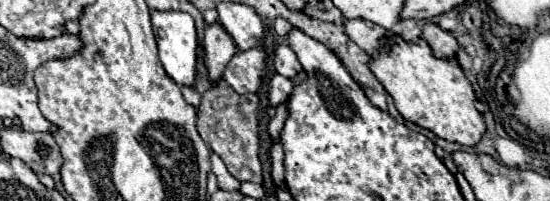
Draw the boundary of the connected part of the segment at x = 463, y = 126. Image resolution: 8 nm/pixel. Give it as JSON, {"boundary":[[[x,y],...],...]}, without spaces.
{"boundary":[[[401,41],[401,45],[393,43],[391,51],[381,51],[373,59],[371,71],[381,81],[385,91],[393,97],[395,107],[405,121],[425,127],[437,137],[455,141],[459,145],[477,145],[487,131],[483,115],[475,109],[475,91],[463,69],[455,61],[433,57],[427,41]]]}

